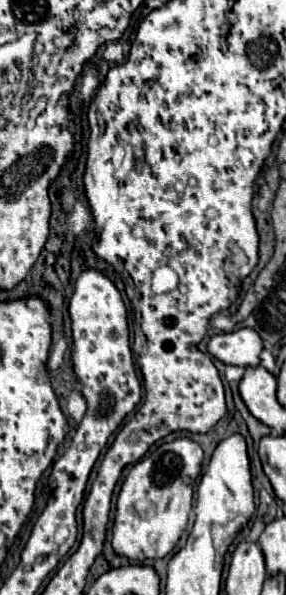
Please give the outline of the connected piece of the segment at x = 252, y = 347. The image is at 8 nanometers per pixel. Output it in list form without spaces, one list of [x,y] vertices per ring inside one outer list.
[[[253,328],[215,334],[207,344],[207,352],[213,358],[233,366],[259,366],[261,350],[263,340]]]

